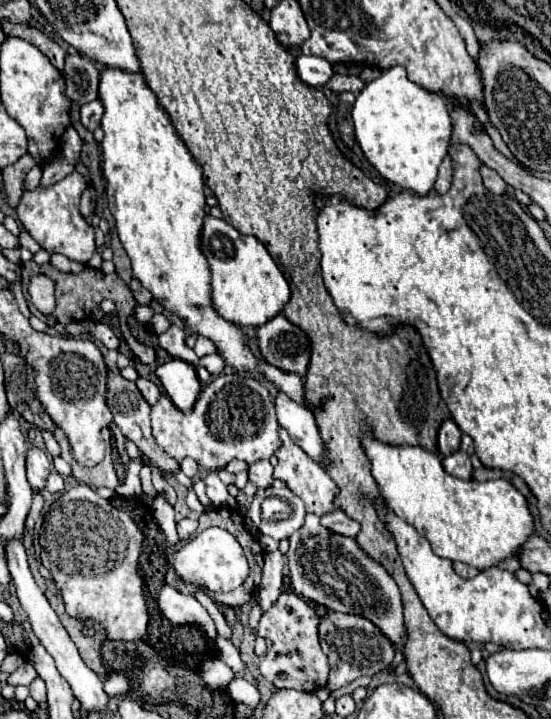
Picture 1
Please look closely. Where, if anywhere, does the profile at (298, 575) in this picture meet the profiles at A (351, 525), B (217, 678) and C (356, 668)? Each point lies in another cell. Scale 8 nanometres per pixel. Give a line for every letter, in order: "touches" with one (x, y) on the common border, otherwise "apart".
A: touches (333, 531)
B: apart
C: touches (369, 620)

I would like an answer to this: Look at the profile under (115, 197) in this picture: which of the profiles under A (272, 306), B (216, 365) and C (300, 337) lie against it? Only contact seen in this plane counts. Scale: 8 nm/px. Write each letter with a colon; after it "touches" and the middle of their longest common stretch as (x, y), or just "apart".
A: touches (211, 279)
B: touches (221, 358)
C: touches (280, 367)

